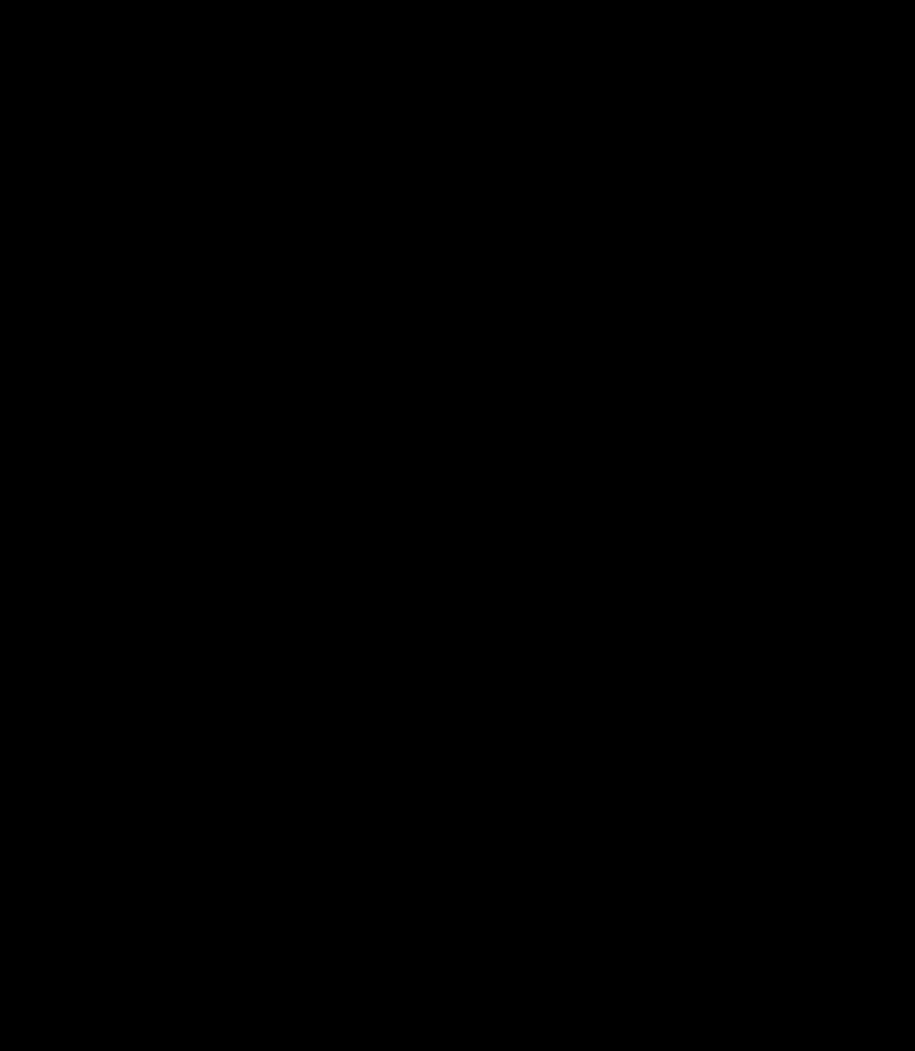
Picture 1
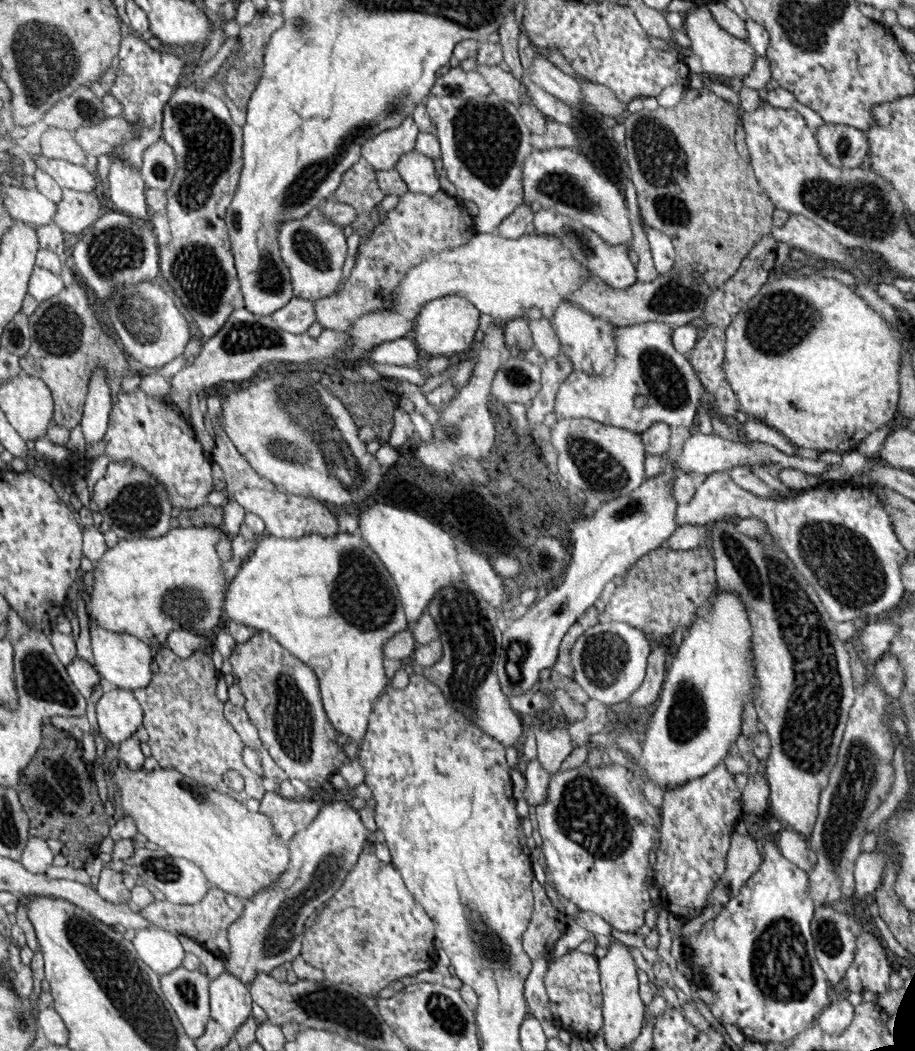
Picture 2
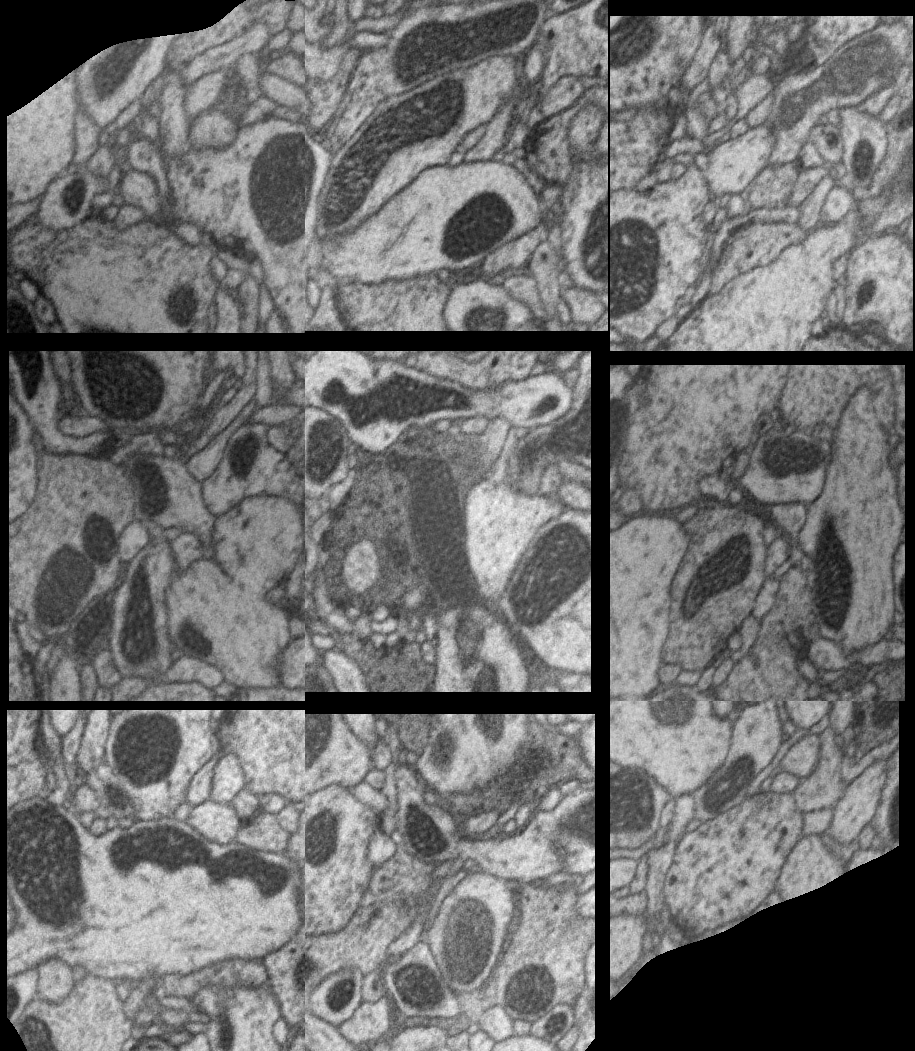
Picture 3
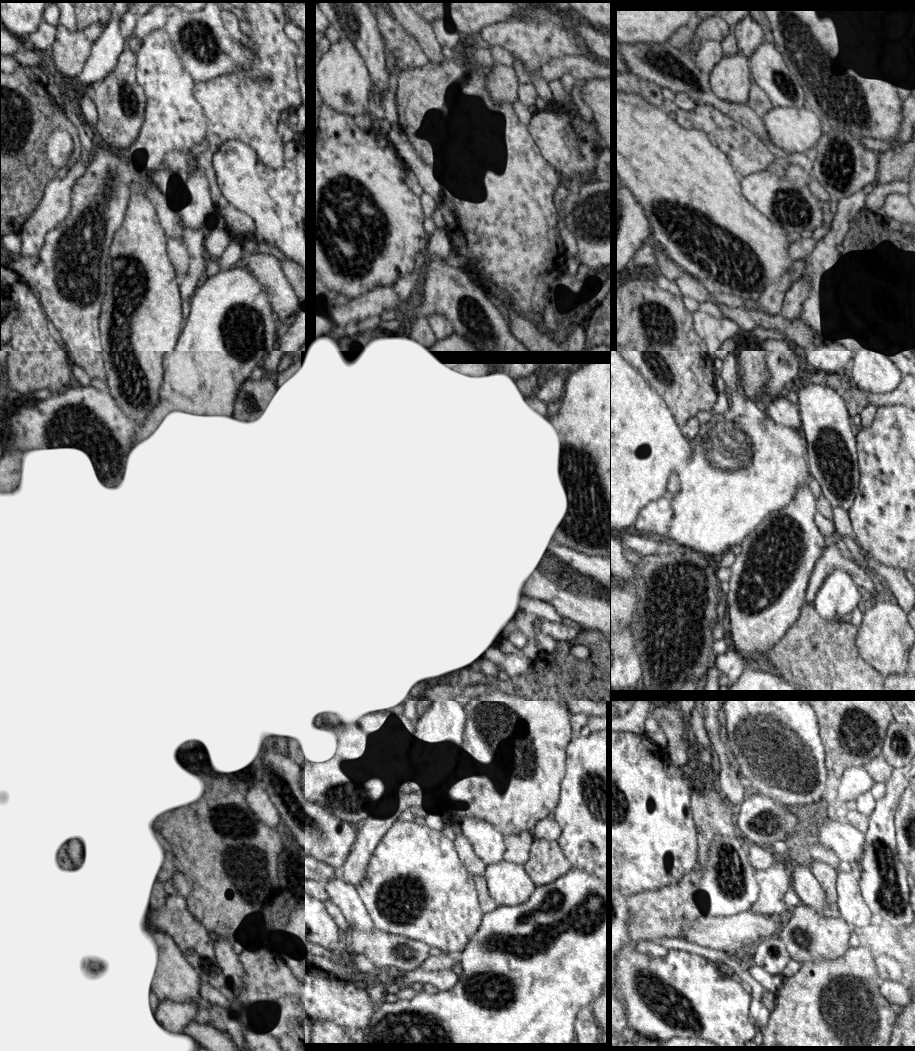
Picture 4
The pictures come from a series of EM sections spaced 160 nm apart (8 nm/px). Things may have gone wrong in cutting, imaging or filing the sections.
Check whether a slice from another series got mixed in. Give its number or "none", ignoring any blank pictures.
none

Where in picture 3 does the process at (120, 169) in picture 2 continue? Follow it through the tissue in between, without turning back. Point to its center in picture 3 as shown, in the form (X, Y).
(371, 1019)

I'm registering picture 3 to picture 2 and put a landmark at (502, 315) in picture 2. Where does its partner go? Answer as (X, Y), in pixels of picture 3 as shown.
(286, 635)

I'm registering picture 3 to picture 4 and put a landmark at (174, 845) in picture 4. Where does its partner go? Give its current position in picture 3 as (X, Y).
(38, 490)

